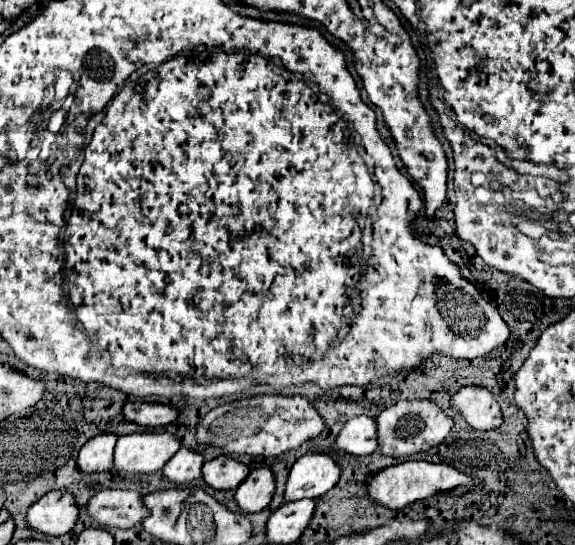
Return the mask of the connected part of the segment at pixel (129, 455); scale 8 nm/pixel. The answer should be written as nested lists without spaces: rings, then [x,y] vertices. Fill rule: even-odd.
[[[135,432],[119,436],[113,464],[117,470],[131,474],[159,472],[177,450],[179,440],[169,432]]]

